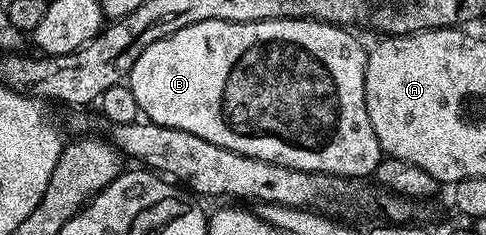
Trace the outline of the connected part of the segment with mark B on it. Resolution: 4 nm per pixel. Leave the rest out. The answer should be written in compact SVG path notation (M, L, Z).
M266 19L256 23L201 21L197 25L177 29L177 33L161 41L153 41L153 45L149 45L149 49L145 49L141 57L137 57L137 65L133 65L129 76L129 86L133 97L137 97L140 112L157 125L185 129L185 133L205 137L205 141L213 141L213 145L221 145L225 149L254 159L280 163L283 167L292 167L298 171L320 171L326 175L342 175L353 180L363 177L359 175L371 177L379 164L381 148L373 133L373 125L369 121L365 105L365 69L368 52L365 47L363 51L362 45L351 34L350 30L334 23L320 23L317 19Z

